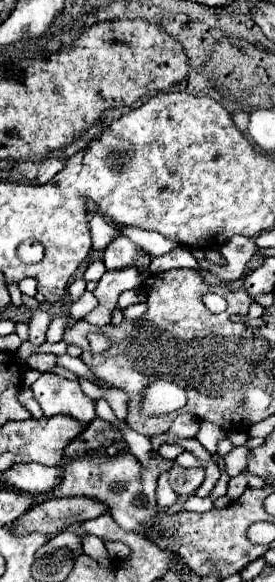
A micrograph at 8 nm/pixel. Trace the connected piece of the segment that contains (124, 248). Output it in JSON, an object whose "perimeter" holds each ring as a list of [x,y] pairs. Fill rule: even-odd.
{"perimeter":[[[117,236],[107,248],[105,248],[105,266],[107,270],[117,270],[117,268],[125,268],[125,266],[135,266],[135,254],[137,254],[137,246],[125,238],[125,236]]]}

